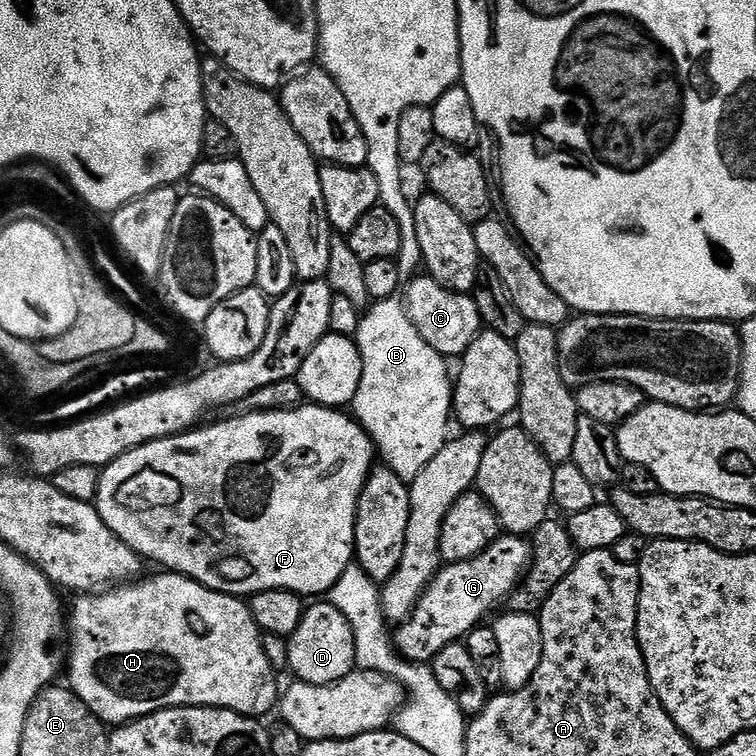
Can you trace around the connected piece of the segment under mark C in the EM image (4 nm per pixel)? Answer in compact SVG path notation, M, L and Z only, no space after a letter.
M421 274L417 280L409 282L408 289L405 290L404 296L402 295L402 303L410 322L416 327L420 337L439 356L445 358L463 357L470 342L474 342L474 338L482 331L478 308L471 295L443 288L438 281L427 274Z

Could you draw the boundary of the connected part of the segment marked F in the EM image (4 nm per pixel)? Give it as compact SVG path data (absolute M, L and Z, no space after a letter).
M304 402L294 408L276 408L272 412L248 410L245 413L245 416L236 416L233 420L220 420L209 428L197 427L195 430L182 432L178 436L167 436L164 440L155 440L122 454L100 472L100 485L96 491L100 517L106 522L116 520L115 527L124 528L126 543L129 548L136 549L137 556L145 561L153 560L154 563L161 564L161 569L197 580L202 586L215 592L225 592L228 596L241 598L251 598L254 593L266 590L286 590L301 598L316 598L319 597L316 596L319 592L331 593L338 578L354 560L354 552L350 547L352 526L356 518L360 491L374 468L374 445L367 432L351 415L343 416L343 411L323 408L321 404Z

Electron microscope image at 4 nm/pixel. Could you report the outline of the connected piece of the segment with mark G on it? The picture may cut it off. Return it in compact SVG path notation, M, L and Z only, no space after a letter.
M504 534L474 558L457 564L444 564L418 598L416 608L405 620L399 621L397 628L400 629L394 632L395 651L413 664L428 664L438 653L446 650L446 646L463 641L465 639L463 636L467 632L474 631L483 622L487 612L494 611L499 604L503 605L507 601L513 589L524 579L524 574L530 567L532 555L531 543L525 537Z

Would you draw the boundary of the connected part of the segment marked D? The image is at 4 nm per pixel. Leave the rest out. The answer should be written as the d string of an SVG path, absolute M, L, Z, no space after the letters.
M312 602L305 607L304 613L302 614L298 626L294 630L291 636L287 637L286 643L288 645L288 665L287 671L292 671L297 681L301 684L313 684L314 686L322 686L323 684L333 684L338 682L344 676L349 676L351 672L357 667L356 663L356 643L354 642L354 634L352 633L352 627L350 622L345 616L343 616L331 602L324 602L324 604L316 604L320 602Z

